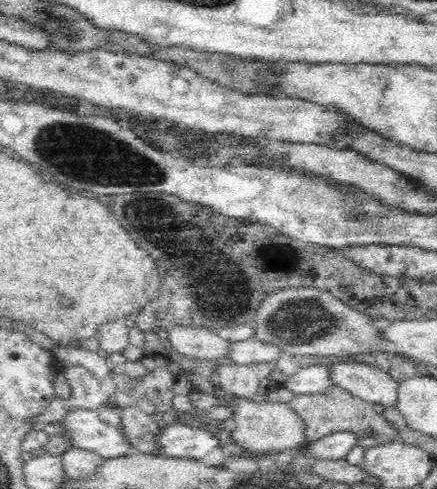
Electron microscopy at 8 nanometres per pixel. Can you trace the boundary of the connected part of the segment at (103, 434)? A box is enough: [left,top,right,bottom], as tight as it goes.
[60,408,135,458]

